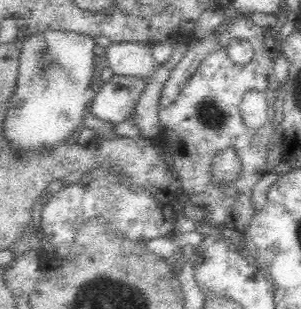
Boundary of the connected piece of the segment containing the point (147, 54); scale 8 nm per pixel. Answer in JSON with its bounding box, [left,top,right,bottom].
[105,42,158,76]

